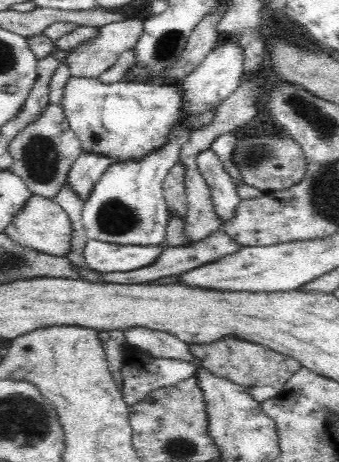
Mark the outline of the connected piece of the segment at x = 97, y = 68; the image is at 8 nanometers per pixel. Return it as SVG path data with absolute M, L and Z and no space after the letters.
M124 18L122 21L112 21L97 28L97 35L91 41L81 42L76 48L67 50L65 64L70 73L78 77L98 78L108 68L116 64L116 60L126 50L133 50L143 33L143 20Z

